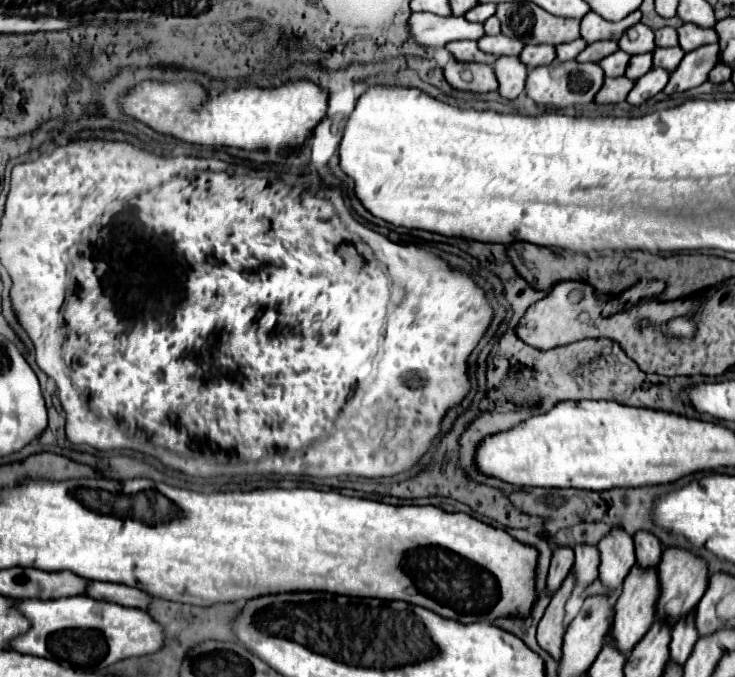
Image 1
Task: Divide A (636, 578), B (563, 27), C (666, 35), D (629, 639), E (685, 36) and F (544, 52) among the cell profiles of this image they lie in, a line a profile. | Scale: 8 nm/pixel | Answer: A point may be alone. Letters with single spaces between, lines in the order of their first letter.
A D
B
C
E
F

